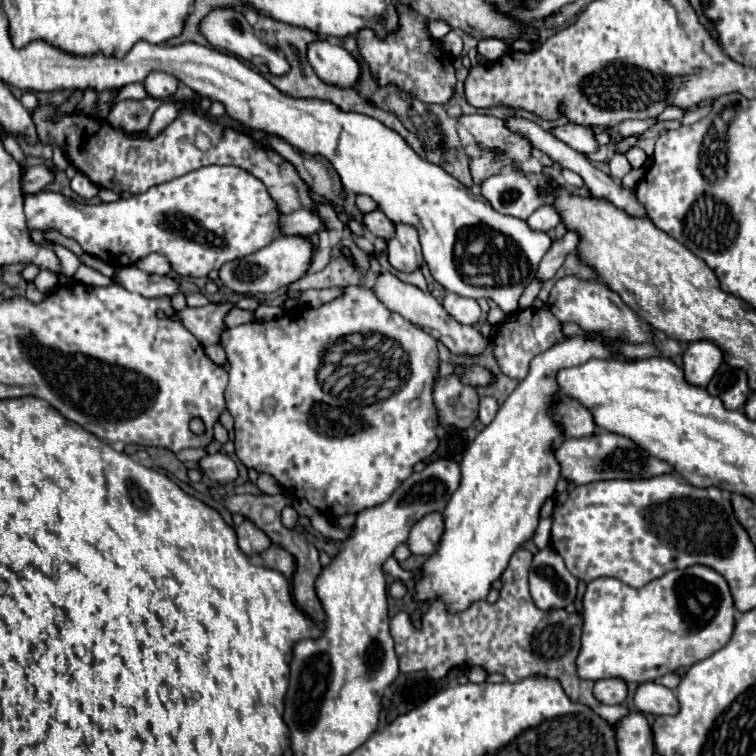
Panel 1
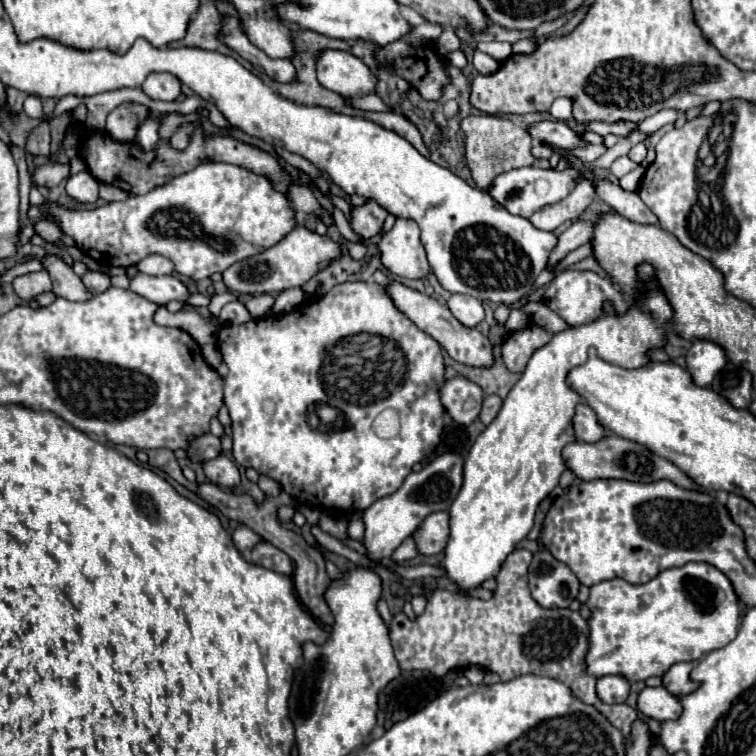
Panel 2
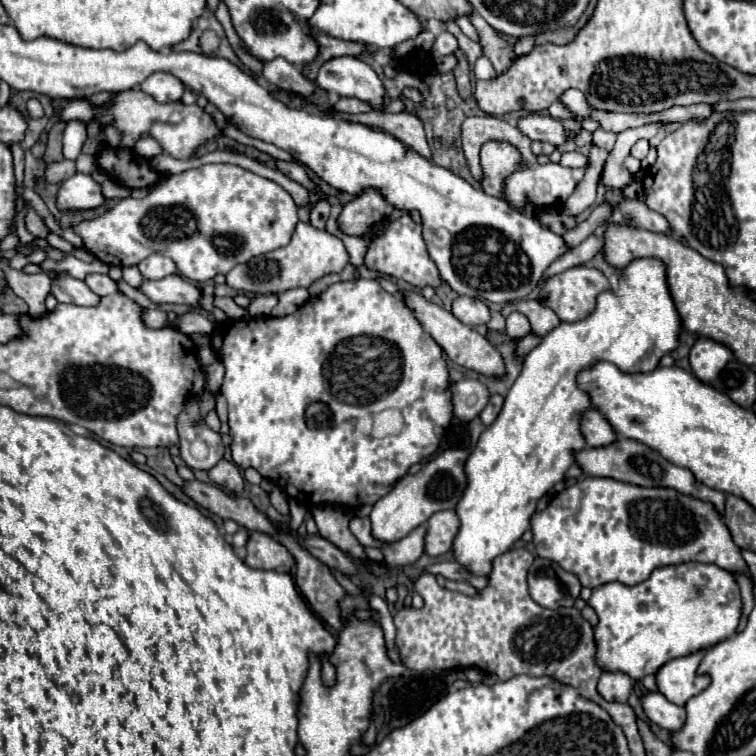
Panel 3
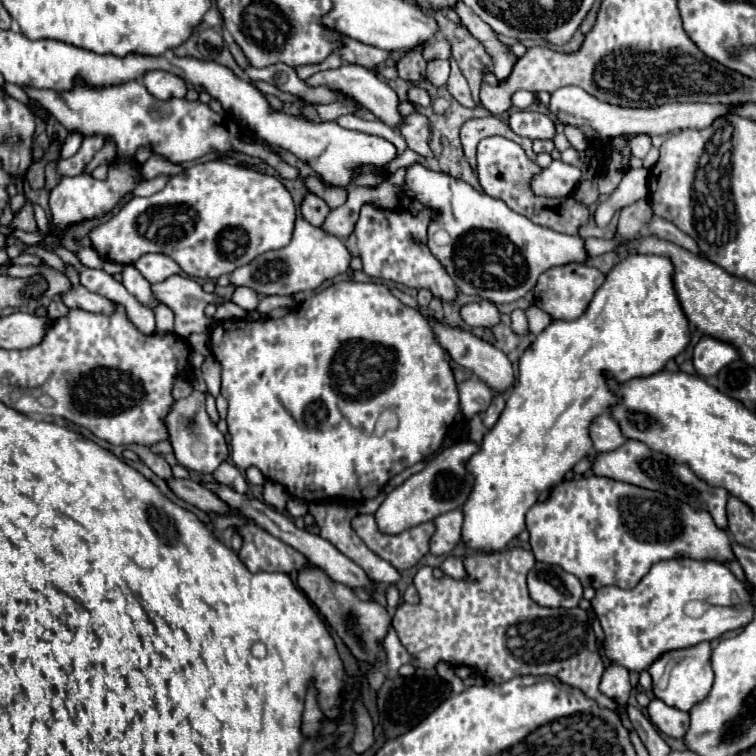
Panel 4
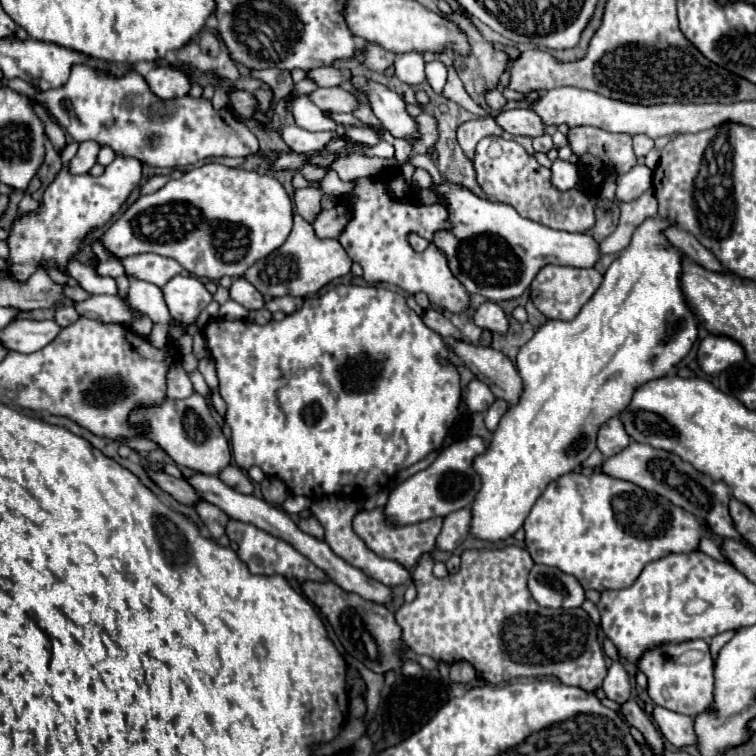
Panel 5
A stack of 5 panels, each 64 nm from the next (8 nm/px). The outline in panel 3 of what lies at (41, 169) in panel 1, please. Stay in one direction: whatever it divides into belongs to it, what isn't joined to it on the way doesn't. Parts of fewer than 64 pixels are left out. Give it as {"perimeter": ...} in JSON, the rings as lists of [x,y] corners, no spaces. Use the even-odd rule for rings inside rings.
{"perimeter":[[[62,160],[62,162],[54,162],[46,166],[44,178],[48,184],[62,184],[66,178],[76,174],[76,166],[72,160]]]}

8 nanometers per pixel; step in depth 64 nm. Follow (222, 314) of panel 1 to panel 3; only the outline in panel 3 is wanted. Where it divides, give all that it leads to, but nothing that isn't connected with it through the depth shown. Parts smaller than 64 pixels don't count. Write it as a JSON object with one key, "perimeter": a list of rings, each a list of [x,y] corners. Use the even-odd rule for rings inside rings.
{"perimeter":[[[270,294],[270,296],[254,296],[250,300],[250,306],[248,306],[248,312],[252,318],[266,318],[270,316],[270,310],[276,306],[278,302],[278,296]],[[152,308],[144,314],[144,322],[150,326],[150,328],[164,328],[164,326],[176,326],[176,320],[174,322],[168,322],[168,312],[162,310],[162,308]]]}

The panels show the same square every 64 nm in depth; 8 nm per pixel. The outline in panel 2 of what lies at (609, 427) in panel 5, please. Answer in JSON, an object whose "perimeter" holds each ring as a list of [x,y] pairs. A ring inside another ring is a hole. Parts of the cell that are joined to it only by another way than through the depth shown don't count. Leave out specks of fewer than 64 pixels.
{"perimeter":[[[580,402],[576,406],[574,418],[572,418],[572,426],[574,426],[574,436],[576,440],[584,440],[584,442],[598,442],[600,438],[606,436],[606,430],[598,424],[598,418],[594,414],[594,410]]]}

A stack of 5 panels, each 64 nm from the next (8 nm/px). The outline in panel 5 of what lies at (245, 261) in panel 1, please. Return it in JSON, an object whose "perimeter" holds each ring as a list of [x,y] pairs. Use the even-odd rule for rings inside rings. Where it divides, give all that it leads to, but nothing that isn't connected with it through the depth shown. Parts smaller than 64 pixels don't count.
{"perimeter":[[[294,216],[294,228],[290,232],[290,238],[276,250],[270,252],[264,260],[258,260],[244,272],[244,280],[248,280],[262,296],[300,296],[316,294],[322,286],[326,286],[330,280],[344,276],[350,272],[352,260],[348,258],[346,250],[338,240],[320,240],[312,232],[312,224],[308,224],[302,216]]]}

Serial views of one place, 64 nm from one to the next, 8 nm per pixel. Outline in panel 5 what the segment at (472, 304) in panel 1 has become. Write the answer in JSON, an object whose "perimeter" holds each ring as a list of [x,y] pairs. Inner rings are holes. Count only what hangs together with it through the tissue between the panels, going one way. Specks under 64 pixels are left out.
{"perimeter":[[[484,302],[472,312],[472,322],[490,332],[504,334],[508,330],[508,320],[504,310],[496,302]]]}

